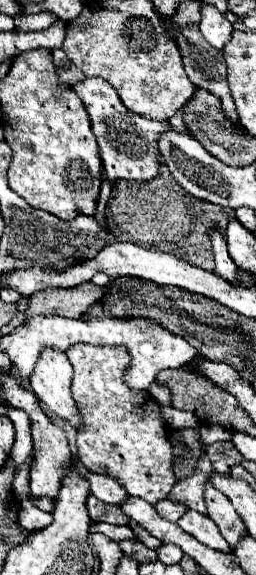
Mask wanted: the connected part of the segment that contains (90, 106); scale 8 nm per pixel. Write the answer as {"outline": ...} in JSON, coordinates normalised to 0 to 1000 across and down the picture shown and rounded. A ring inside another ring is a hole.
{"outline":[[[332,136],[301,150],[285,150],[285,157],[332,181],[332,191],[355,205],[355,223],[387,250],[395,285],[402,285],[402,299],[418,313],[426,317],[457,317],[457,313],[559,313],[566,317],[566,313],[605,310],[629,289],[621,240],[668,223],[660,212],[559,205],[496,191],[465,174],[457,157],[434,146],[418,146],[402,136]]]}

